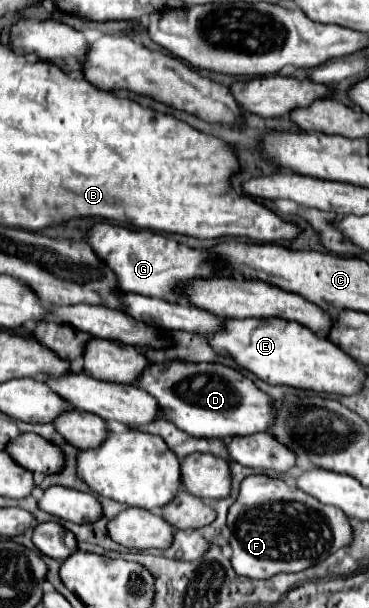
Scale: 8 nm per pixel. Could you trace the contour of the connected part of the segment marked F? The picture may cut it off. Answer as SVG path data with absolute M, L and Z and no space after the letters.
M251 475L241 483L239 497L229 509L227 527L231 529L229 543L233 549L233 569L237 575L249 579L271 579L277 573L299 573L319 561L325 561L331 553L353 541L353 527L341 509L323 505L315 497L285 483L285 479L267 475Z

